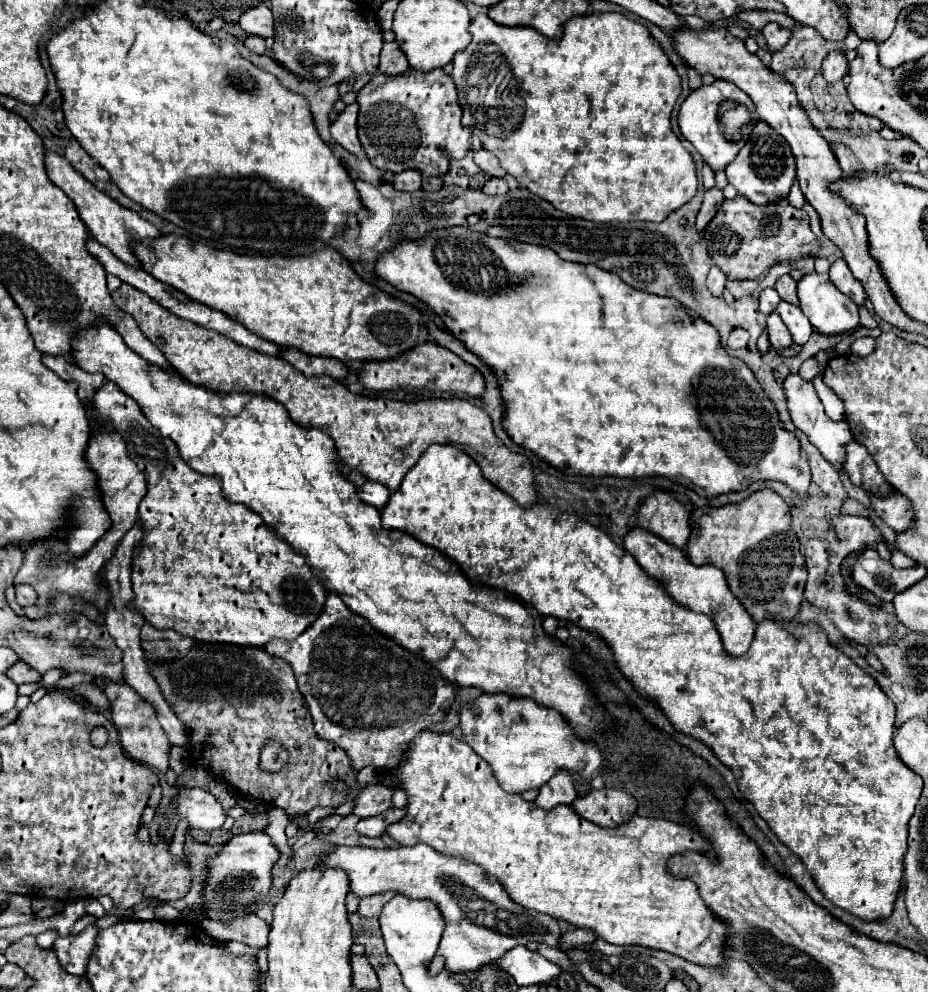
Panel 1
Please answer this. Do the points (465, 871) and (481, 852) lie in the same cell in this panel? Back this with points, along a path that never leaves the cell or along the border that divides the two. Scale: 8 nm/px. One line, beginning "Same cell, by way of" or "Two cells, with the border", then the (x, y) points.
Two cells, with the border (434, 848), (438, 852), (462, 857), (470, 862), (474, 862), (474, 864), (480, 865), (481, 869), (486, 871), (486, 874), (496, 877), (504, 887)

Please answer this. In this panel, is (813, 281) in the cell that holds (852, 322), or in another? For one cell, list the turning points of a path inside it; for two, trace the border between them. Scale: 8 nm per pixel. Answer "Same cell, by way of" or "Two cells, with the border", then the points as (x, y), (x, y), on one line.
Same cell, by way of (821, 306), (813, 297)

